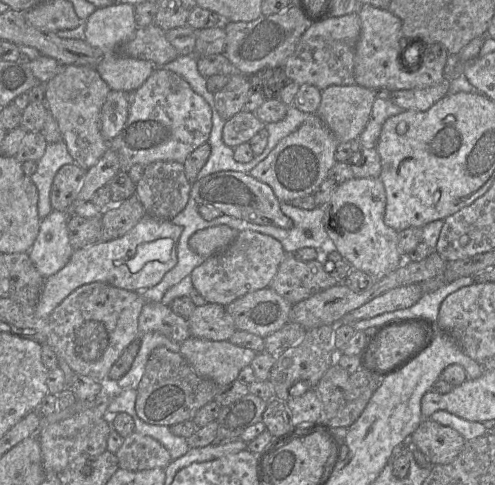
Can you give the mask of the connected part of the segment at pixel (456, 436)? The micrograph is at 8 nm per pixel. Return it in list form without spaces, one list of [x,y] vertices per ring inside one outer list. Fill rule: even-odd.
[[[424,418],[409,438],[432,465],[452,462],[462,451],[466,440],[454,429]]]

